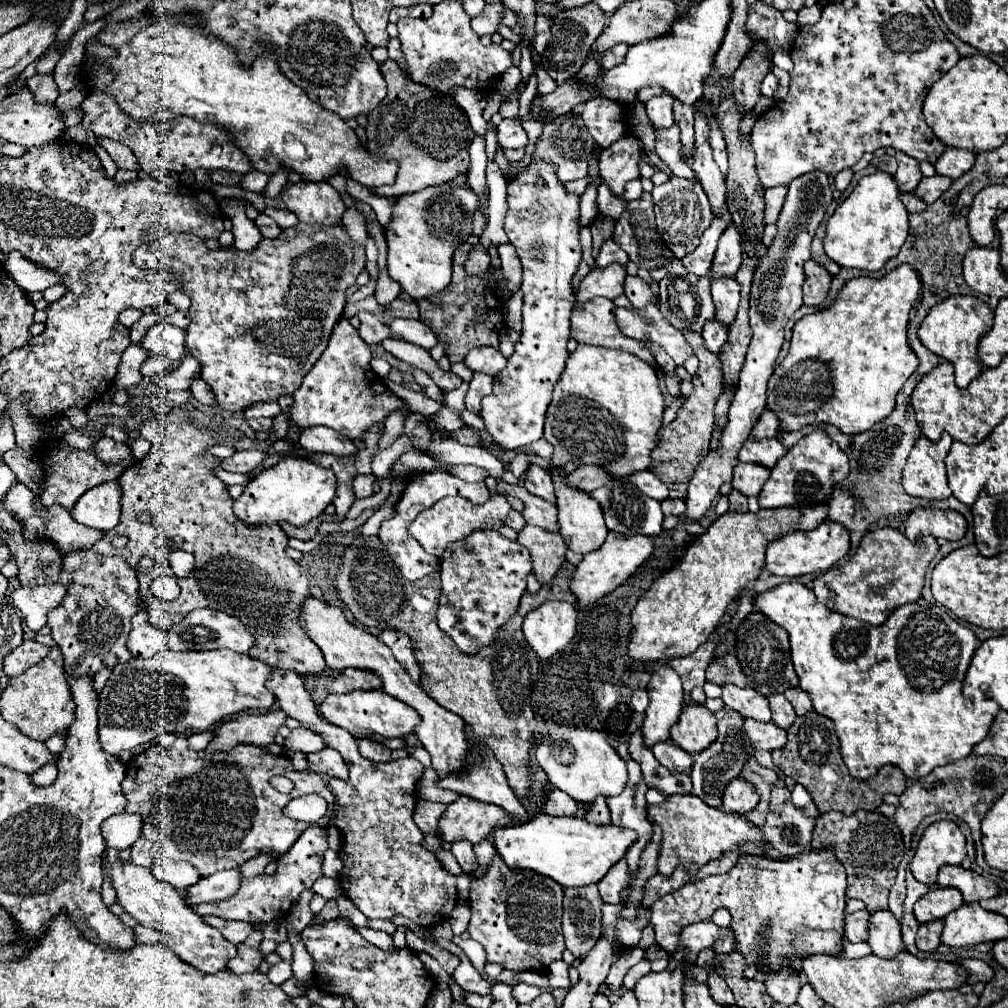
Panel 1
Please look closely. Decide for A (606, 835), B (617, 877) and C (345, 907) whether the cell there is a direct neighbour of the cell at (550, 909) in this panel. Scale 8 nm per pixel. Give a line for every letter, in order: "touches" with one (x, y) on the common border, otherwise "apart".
A: touches (529, 870)
B: apart
C: apart

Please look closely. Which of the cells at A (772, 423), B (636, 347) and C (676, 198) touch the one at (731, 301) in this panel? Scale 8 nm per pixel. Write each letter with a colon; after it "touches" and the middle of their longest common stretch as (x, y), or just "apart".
A: apart
B: apart
C: apart

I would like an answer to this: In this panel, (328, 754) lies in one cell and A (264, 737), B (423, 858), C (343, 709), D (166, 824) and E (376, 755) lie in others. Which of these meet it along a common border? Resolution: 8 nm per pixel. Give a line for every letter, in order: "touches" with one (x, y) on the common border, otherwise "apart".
A: apart
B: touches (344, 759)
C: apart
D: touches (318, 772)
E: apart

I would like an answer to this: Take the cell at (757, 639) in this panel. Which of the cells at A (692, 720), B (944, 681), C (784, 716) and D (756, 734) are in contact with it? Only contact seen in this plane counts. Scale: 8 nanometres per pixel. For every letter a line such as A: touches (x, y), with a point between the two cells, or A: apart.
A: apart
B: touches (788, 639)
C: touches (775, 692)
D: apart

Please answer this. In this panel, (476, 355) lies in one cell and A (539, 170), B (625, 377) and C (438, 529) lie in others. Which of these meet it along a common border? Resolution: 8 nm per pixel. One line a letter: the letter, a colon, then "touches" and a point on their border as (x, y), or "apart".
A: touches (502, 368)
B: apart
C: apart

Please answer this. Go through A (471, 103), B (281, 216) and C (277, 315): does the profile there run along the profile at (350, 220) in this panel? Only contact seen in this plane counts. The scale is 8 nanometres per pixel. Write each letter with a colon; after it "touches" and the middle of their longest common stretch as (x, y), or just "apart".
A: apart
B: apart
C: touches (352, 238)

